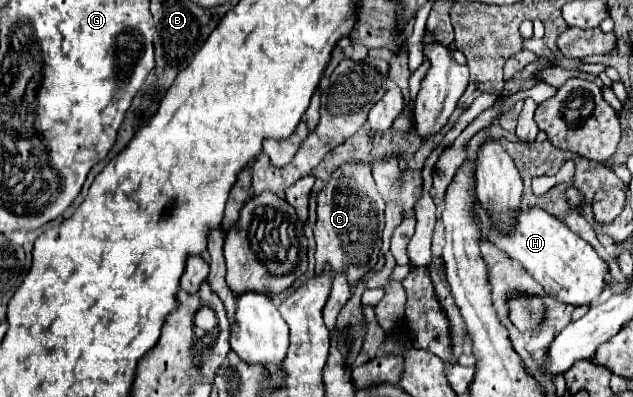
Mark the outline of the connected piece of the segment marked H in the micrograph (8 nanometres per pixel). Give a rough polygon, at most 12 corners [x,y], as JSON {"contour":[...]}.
{"contour":[[538,207],[488,239],[552,299],[588,307],[606,261]]}

